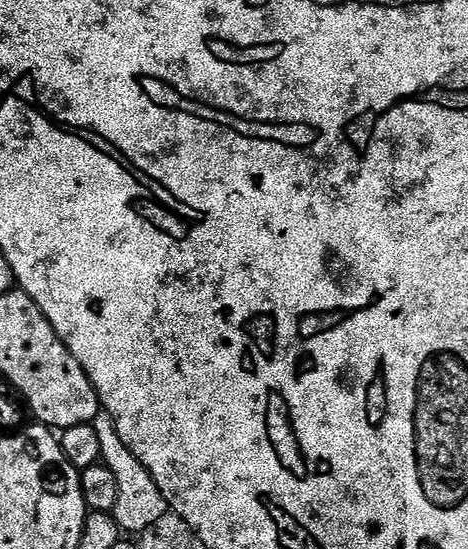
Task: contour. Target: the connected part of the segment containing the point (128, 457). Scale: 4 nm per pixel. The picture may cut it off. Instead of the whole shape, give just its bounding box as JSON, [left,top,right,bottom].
[92,410,170,533]

